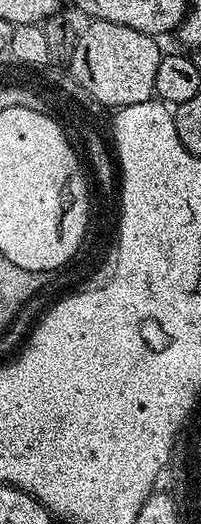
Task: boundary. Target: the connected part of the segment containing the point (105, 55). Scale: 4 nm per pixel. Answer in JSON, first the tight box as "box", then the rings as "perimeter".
{"box":[70,20,162,107],"perimeter":[[[93,20],[86,27],[82,39],[78,39],[78,47],[74,47],[70,62],[71,76],[105,107],[151,101],[156,91],[154,75],[158,75],[158,63],[162,56],[162,49],[156,46],[156,41],[155,36],[134,31],[130,27]]]}

